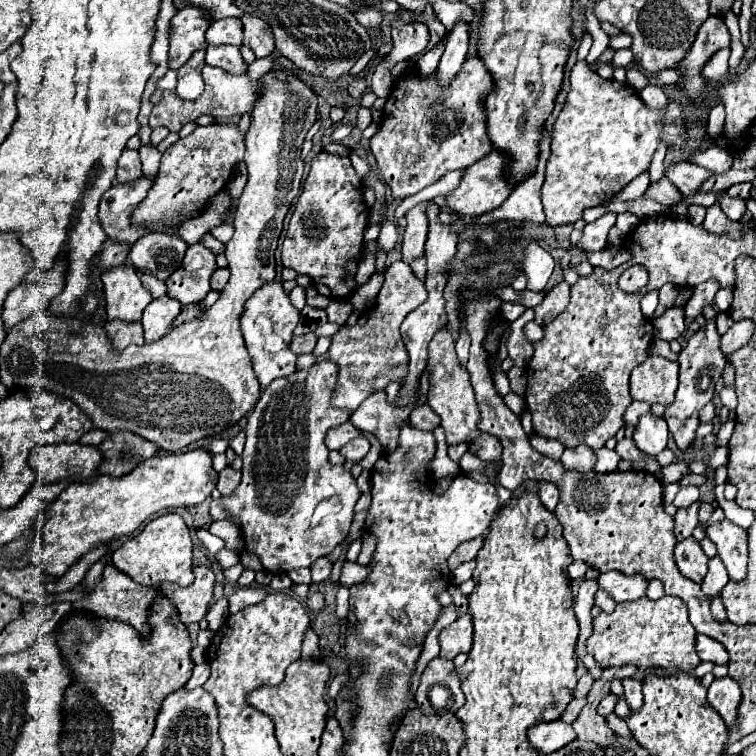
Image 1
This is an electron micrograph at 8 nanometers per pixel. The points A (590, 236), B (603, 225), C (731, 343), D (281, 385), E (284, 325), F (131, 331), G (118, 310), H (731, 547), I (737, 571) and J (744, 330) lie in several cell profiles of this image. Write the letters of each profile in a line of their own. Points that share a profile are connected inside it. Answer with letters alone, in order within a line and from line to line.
A B
C J
D
E
F
G
H I

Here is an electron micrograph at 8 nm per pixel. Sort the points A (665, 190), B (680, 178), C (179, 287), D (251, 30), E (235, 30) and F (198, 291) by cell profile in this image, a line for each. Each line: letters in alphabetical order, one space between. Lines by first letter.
A
B
C F
D
E

